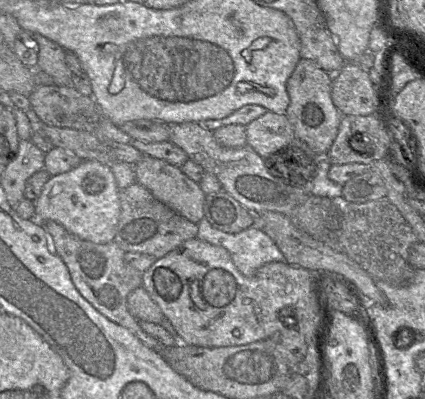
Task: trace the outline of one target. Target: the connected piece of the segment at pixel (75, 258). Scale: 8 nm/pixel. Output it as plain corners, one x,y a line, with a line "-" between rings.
46,221
43,225
52,237
56,252
66,264
79,293
102,315
130,330
147,347
161,352
165,348
164,345
147,334
128,310
128,295
134,289
142,286
143,273
125,261
126,252
114,241
97,244
82,240
55,221

